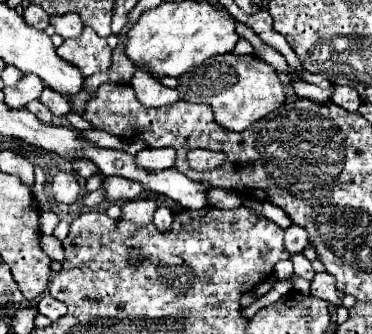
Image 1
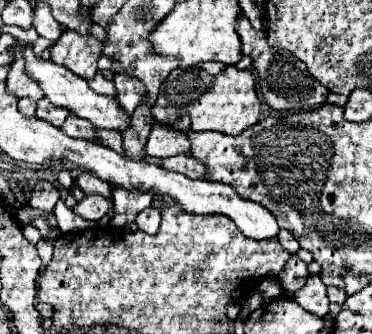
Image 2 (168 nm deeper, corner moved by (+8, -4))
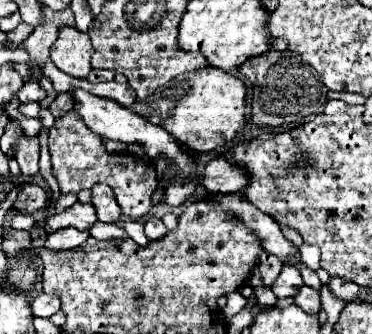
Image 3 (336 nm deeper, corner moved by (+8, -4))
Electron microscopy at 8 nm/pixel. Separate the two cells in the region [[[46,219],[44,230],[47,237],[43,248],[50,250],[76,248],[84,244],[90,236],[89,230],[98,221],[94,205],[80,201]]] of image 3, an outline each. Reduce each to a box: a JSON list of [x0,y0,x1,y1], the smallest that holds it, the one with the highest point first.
[[44,201,98,234],[43,227,89,250]]

